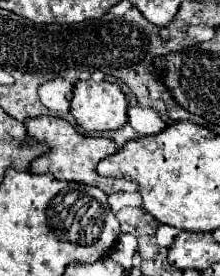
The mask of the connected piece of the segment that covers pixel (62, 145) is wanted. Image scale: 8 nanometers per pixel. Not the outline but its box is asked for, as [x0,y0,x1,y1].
[25,116,139,194]

